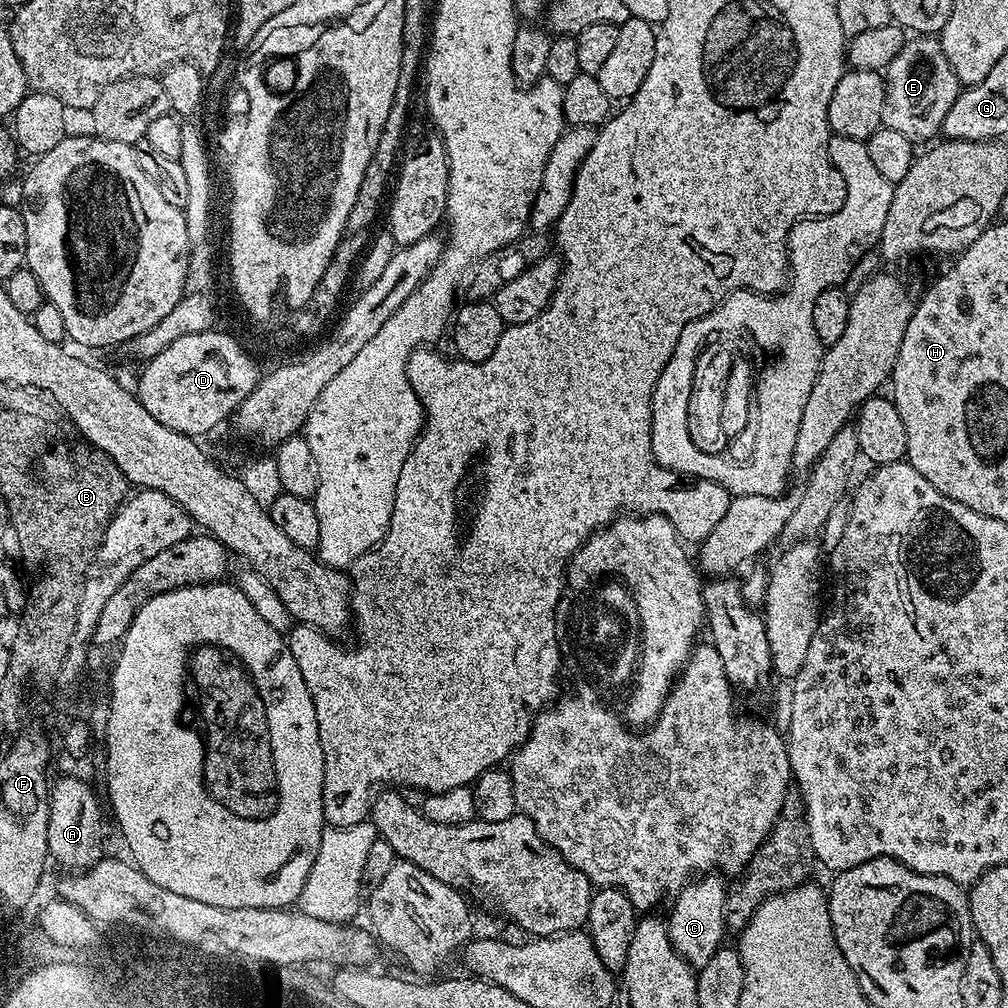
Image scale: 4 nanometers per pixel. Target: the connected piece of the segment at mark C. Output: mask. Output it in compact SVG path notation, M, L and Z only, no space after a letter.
M706 874L683 886L675 895L670 918L666 920L671 944L696 970L710 962L710 958L722 946L723 936L726 936L724 910L727 885L721 879L721 875Z

